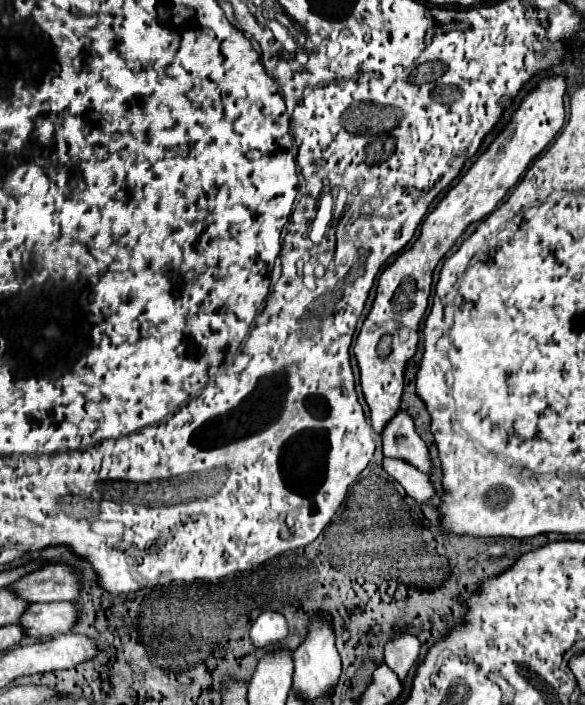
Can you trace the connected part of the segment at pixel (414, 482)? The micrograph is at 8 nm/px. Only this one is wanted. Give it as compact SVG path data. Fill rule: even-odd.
M383 457L381 467L395 479L401 483L401 487L409 493L409 497L413 497L419 503L425 503L427 499L431 499L435 495L435 489L429 483L429 477L425 477L423 471L419 471L417 467L413 467L409 461L403 459L391 459L391 457Z

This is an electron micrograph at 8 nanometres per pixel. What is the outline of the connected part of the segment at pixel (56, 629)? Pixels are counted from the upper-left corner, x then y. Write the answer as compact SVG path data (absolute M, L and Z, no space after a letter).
M71 601L57 603L33 603L21 617L21 625L29 629L29 635L57 635L69 633L81 617L81 607Z

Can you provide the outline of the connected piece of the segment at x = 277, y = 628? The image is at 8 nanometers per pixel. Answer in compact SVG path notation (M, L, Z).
M259 613L251 627L251 639L255 647L271 647L281 643L289 635L287 621L281 613Z

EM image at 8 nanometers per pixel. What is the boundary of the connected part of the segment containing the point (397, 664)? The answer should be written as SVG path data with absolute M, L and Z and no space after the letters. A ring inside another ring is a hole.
M401 633L385 643L385 663L399 675L399 679L405 679L407 671L419 659L419 649L421 643L417 637L409 633Z

